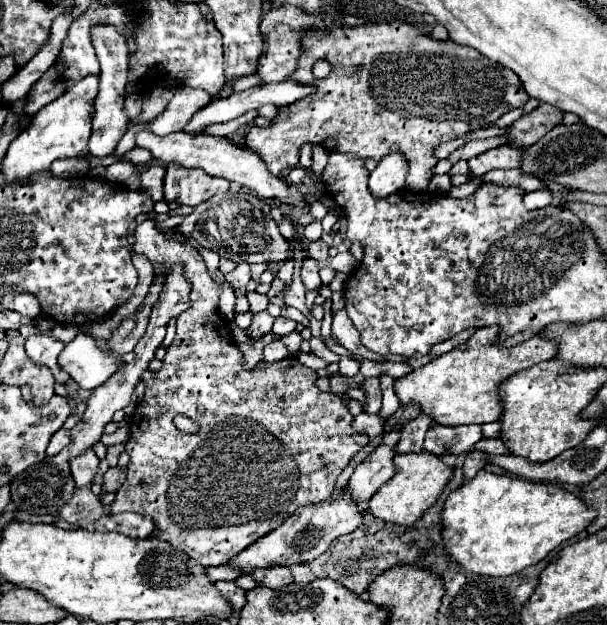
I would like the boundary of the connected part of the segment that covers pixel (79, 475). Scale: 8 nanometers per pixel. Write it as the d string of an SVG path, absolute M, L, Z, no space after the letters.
M93 446L87 448L85 452L81 452L79 456L75 456L71 462L71 474L77 482L77 488L83 488L83 486L89 486L91 480L95 478L97 470L99 470L99 458L95 456L93 452Z

